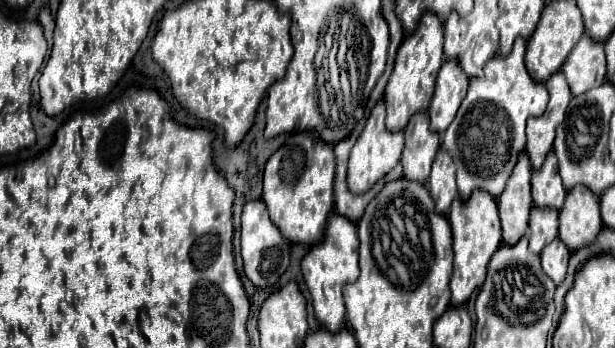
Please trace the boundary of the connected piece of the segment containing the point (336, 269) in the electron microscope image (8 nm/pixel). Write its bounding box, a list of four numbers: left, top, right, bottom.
[301,215,359,331]

